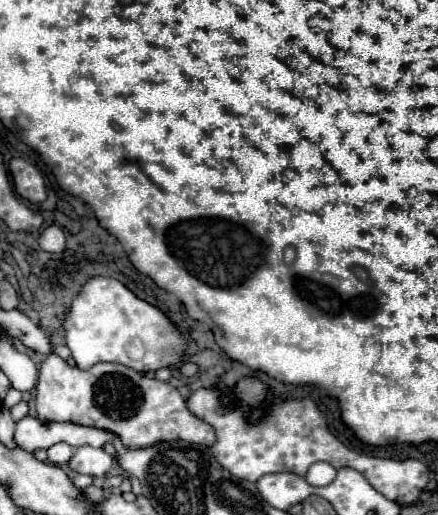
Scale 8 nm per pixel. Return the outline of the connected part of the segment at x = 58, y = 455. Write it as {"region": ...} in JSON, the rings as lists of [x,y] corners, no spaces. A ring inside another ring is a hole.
{"region":[[[58,443],[47,450],[47,462],[61,466],[70,460],[73,453],[74,450],[71,446],[66,443]]]}

